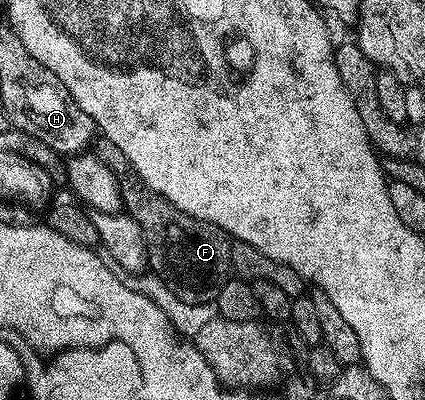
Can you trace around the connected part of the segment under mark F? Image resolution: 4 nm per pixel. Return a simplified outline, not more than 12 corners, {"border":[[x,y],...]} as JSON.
{"border":[[99,134],[149,270],[180,301],[215,302],[231,236],[176,209]]}

